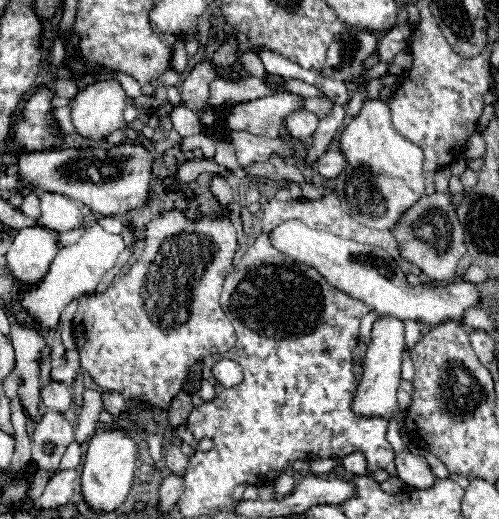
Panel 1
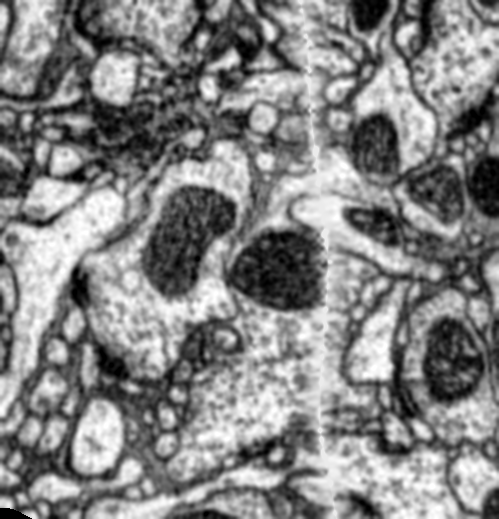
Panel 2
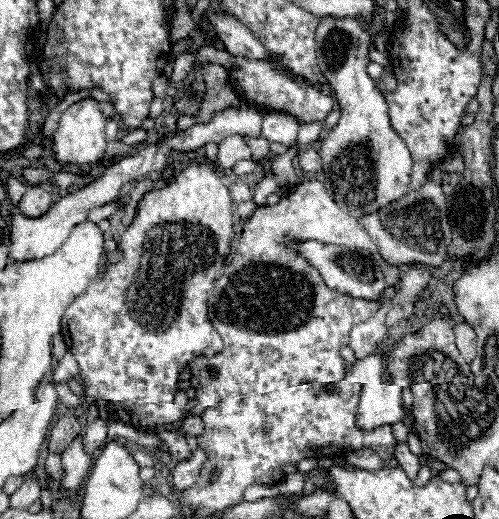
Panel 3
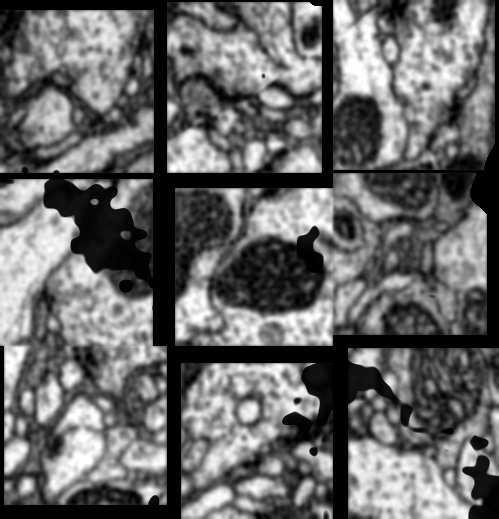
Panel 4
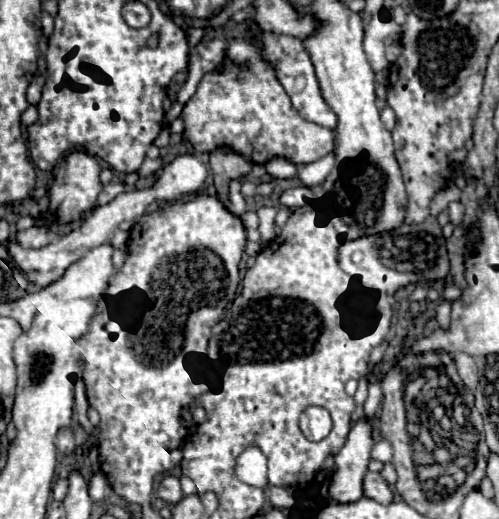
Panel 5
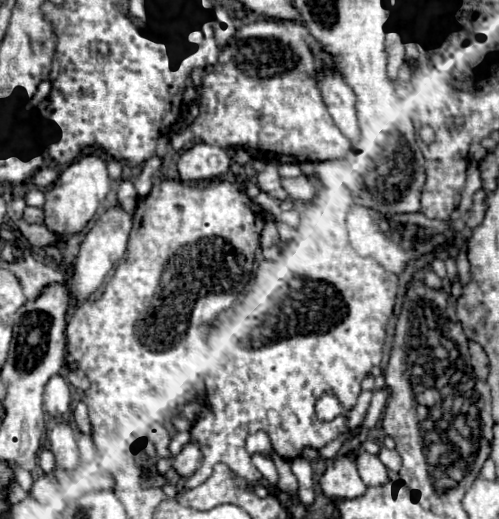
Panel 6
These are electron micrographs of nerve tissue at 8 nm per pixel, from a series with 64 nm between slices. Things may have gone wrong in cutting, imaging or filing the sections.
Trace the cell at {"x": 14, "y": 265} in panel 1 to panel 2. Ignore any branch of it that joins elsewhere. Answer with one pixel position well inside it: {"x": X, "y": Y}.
{"x": 46, "y": 198}

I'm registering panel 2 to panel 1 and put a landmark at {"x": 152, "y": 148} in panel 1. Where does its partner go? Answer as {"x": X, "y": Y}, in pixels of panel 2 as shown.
{"x": 169, "y": 110}

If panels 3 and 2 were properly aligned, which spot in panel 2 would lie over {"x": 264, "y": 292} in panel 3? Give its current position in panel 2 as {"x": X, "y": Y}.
{"x": 281, "y": 262}

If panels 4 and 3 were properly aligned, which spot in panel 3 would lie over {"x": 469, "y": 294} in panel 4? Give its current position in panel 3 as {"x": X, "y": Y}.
{"x": 486, "y": 330}

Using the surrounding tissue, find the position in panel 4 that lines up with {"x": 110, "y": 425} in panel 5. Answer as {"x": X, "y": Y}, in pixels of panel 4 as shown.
{"x": 71, "y": 334}

